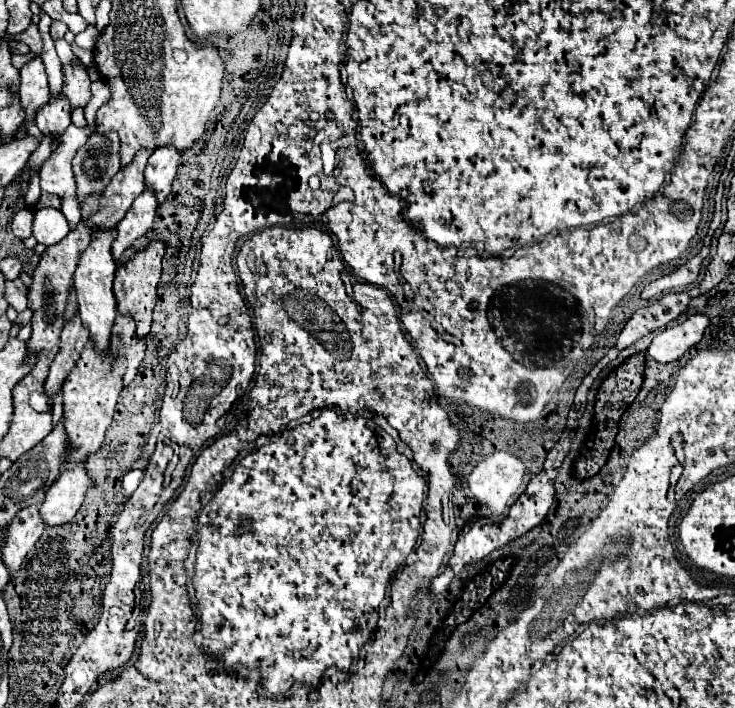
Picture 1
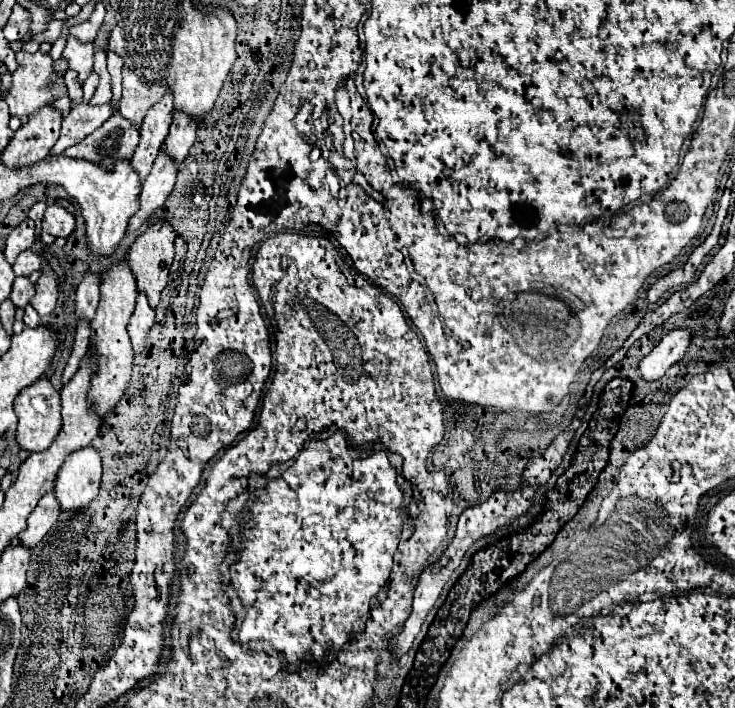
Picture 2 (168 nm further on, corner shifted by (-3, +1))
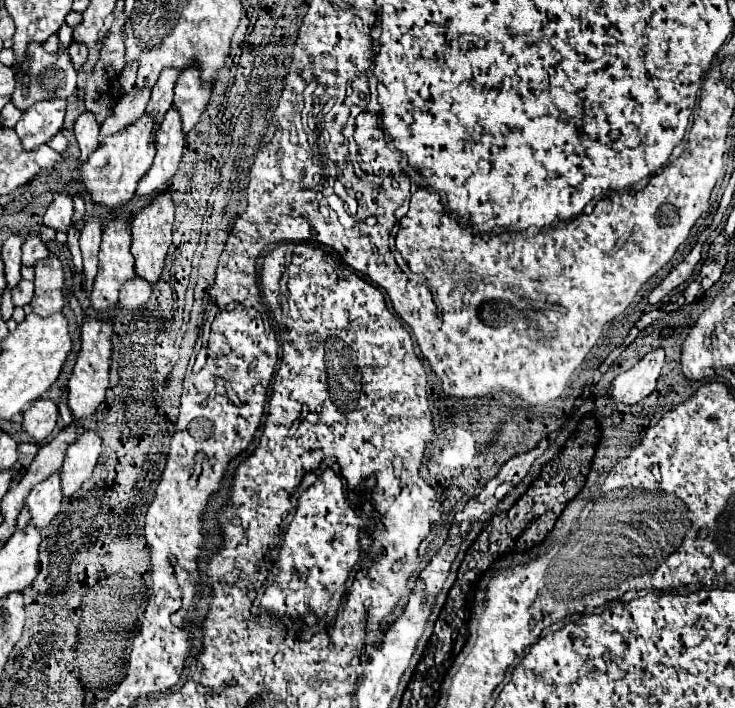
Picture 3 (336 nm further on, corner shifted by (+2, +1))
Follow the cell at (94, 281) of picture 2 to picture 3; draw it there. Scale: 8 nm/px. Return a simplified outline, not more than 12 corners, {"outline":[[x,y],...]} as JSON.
{"outline":[[99,219],[81,229],[85,293],[91,295],[101,243]]}

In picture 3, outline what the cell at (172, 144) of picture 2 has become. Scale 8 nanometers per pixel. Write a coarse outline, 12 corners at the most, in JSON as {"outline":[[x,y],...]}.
{"outline":[[185,69],[175,85],[173,107],[187,135],[211,95],[195,69]]}

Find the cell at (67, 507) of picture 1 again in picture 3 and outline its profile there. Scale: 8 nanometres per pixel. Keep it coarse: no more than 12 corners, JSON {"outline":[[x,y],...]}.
{"outline":[[79,435],[67,447],[61,475],[65,497],[73,497],[93,475],[101,437]]}

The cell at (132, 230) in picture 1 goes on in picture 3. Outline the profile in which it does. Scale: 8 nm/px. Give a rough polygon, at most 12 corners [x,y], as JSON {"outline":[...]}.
{"outline":[[169,109],[155,141],[155,159],[137,197],[167,187],[185,137],[177,109]]}

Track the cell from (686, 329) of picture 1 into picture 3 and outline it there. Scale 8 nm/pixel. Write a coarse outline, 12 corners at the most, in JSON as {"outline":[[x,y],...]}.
{"outline":[[663,347],[615,377],[609,395],[629,405],[655,389]]}

